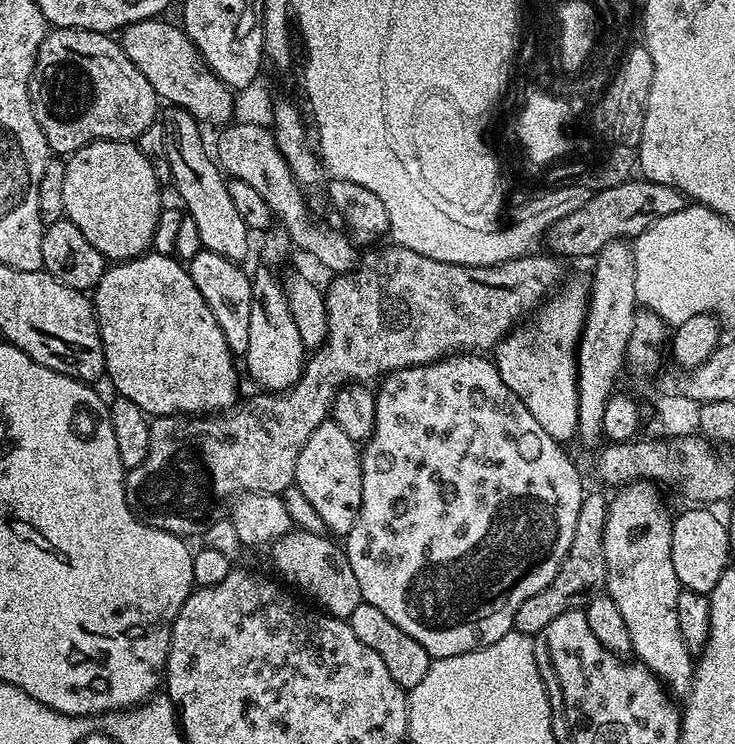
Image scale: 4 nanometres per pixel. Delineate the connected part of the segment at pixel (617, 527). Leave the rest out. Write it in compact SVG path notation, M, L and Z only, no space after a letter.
M633 480L611 497L604 531L608 579L606 594L617 604L618 611L626 622L626 630L630 630L632 652L640 659L637 661L650 669L673 697L684 698L692 688L694 656L688 651L682 638L682 630L678 630L678 594L682 589L678 574L674 574L674 558L670 558L673 517L670 512L668 516L667 510L664 509L664 500L655 487L659 488L647 480Z

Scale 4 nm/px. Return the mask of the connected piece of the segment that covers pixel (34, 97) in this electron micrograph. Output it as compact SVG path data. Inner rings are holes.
M53 27L44 37L34 62L32 77L28 83L28 93L38 126L46 138L49 149L56 154L71 154L92 144L95 140L135 141L146 130L146 126L157 123L156 91L146 82L146 74L126 58L119 39L106 32L82 30L81 28Z

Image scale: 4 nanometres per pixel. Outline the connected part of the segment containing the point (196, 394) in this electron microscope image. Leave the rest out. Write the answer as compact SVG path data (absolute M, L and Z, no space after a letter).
M149 251L143 256L136 256L132 260L122 260L105 267L102 278L94 289L94 307L104 347L104 370L107 379L112 379L113 386L117 388L115 391L119 395L130 398L130 402L134 402L134 406L147 412L149 417L220 414L237 403L236 391L239 390L240 384L236 381L236 364L232 361L235 360L234 353L226 346L226 337L218 327L218 322L214 322L214 314L210 314L210 306L206 306L206 298L198 294L198 286L194 286L194 278L190 278L187 267L181 261L172 256L163 256Z

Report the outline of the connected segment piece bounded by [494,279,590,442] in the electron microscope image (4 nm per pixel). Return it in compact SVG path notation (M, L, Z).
M570 280L535 315L513 328L494 349L494 363L498 374L502 374L502 382L506 382L506 386L510 386L510 390L514 390L517 398L524 403L526 410L530 410L530 414L534 414L538 426L542 426L542 430L546 430L546 434L550 434L550 438L561 442L568 442L568 439L573 439L578 430L576 348L580 345L580 335L584 330L584 319L588 313L588 294L590 291L589 285L585 281L583 284L580 280Z

